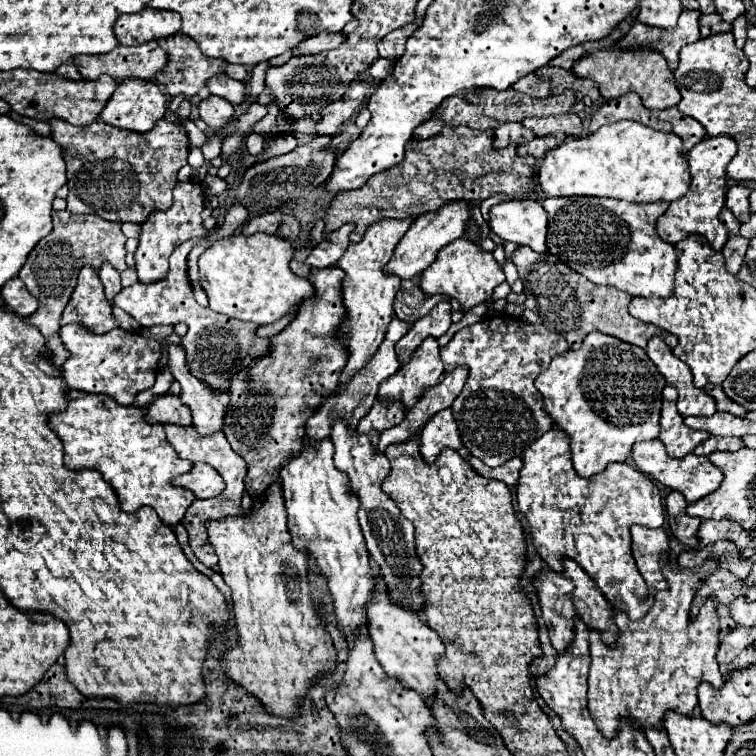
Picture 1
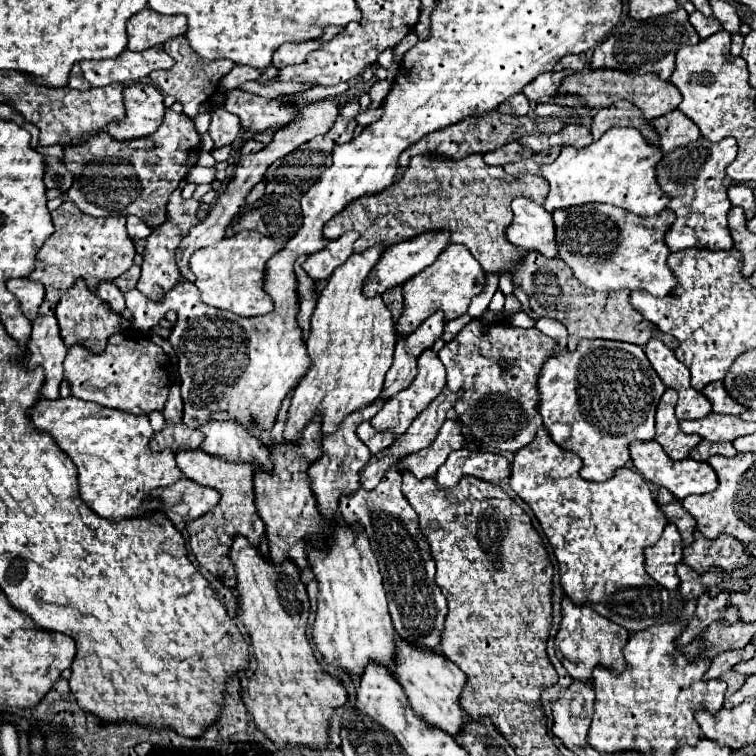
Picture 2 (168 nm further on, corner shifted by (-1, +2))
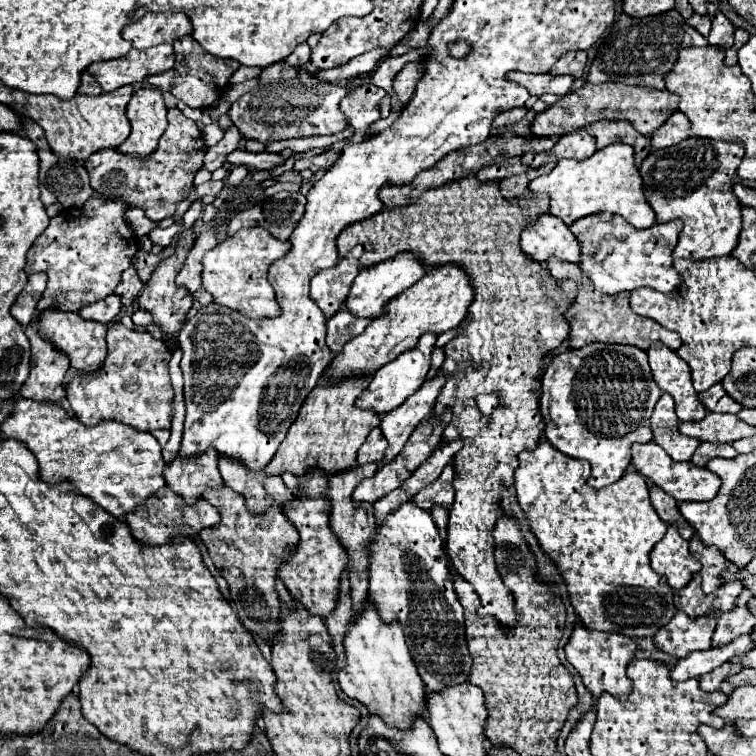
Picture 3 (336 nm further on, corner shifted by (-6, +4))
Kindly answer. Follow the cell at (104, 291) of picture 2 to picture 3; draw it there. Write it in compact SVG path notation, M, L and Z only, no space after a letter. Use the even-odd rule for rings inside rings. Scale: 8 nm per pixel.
M108 295L104 297L102 301L98 303L92 303L92 305L84 305L78 315L82 319L88 319L88 321L98 321L98 323L112 323L118 315L120 315L120 309L122 309L122 303L120 303L120 297L118 295Z

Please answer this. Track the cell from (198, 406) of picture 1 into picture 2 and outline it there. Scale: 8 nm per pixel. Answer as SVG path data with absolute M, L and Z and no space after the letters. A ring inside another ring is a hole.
M209 419L209 423L203 423L199 427L205 433L205 441L201 443L201 449L211 455L221 455L229 461L247 461L247 463L259 463L267 473L271 471L269 451L267 447L249 435L237 419L225 419L215 421Z

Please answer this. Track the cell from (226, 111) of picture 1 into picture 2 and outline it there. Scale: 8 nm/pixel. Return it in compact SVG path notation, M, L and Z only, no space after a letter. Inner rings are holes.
M213 107L211 109L211 125L209 125L209 135L215 143L215 147L221 145L231 145L235 137L241 131L241 123L235 115L225 111L223 107Z

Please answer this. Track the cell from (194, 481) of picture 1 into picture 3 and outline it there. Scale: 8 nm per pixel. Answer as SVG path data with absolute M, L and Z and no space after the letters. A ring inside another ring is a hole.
M164 489L162 493L156 493L154 497L150 497L150 501L144 501L142 505L138 505L138 509L134 509L132 513L126 513L126 517L122 517L122 521L130 527L130 533L138 543L142 543L142 545L166 545L178 535L194 537L202 529L218 525L220 515L204 499L196 501L194 505L186 505L182 501L182 497L178 497L174 491ZM158 505L162 505L162 507L158 507Z

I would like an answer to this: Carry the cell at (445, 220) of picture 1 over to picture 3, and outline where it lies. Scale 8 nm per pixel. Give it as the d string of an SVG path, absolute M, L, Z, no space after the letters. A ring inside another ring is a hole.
M398 253L396 257L382 261L370 269L362 269L358 273L358 277L354 279L354 285L350 289L350 295L346 299L346 309L354 315L354 317L366 317L366 319L376 319L384 313L384 307L390 299L398 297L400 293L404 293L408 287L412 287L422 275L424 275L424 267L422 263L412 257L412 253Z

